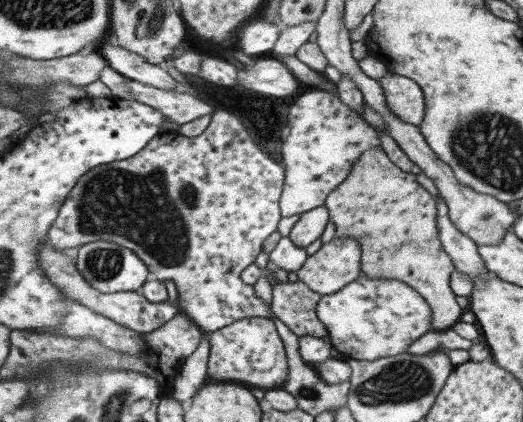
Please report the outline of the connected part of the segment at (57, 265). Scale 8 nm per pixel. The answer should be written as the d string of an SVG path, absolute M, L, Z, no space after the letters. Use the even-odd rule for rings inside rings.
M49 238L45 240L43 248L39 250L39 265L46 271L48 278L60 288L62 294L66 294L68 298L86 305L98 314L107 316L140 333L151 333L156 329L160 329L164 325L169 324L177 313L180 312L178 303L173 303L171 298L166 302L155 303L139 291L108 294L100 292L97 288L90 286L90 283L77 269L77 265L72 264L70 257L62 254L62 251L55 249L51 245Z

